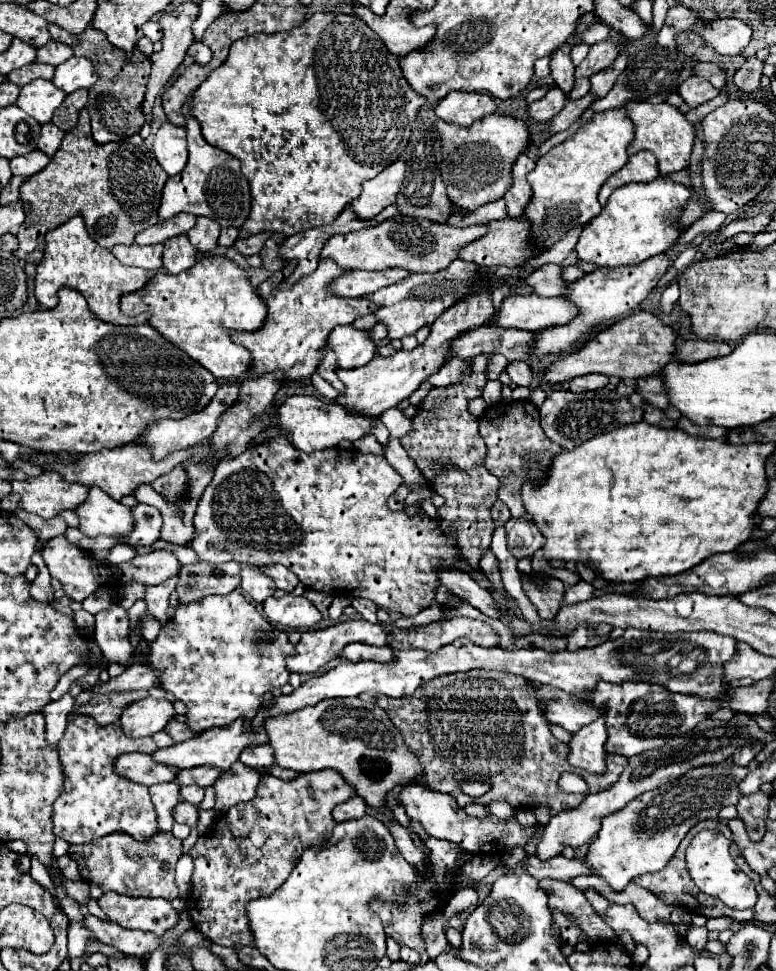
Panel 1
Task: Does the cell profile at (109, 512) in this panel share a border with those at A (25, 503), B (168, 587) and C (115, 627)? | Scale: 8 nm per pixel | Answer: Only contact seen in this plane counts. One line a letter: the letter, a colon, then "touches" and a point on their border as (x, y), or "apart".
A: touches (83, 500)
B: apart
C: apart

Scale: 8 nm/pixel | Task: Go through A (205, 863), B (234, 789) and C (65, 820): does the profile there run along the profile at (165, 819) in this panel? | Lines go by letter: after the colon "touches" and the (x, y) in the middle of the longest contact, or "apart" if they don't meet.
A: apart
B: apart
C: touches (154, 808)

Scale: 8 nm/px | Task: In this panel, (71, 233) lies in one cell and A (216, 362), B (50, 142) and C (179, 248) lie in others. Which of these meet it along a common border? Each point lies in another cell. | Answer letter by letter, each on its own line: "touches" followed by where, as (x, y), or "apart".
A: touches (129, 292)
B: apart
C: apart

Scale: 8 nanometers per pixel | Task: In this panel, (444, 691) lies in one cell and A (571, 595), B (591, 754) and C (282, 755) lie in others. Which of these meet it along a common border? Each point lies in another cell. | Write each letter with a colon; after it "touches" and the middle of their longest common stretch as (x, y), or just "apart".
A: apart
B: touches (581, 768)
C: touches (402, 738)

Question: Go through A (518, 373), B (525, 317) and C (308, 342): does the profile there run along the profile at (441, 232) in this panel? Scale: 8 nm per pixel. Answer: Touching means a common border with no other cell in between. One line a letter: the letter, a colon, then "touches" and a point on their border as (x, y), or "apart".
A: apart
B: apart
C: touches (334, 262)

